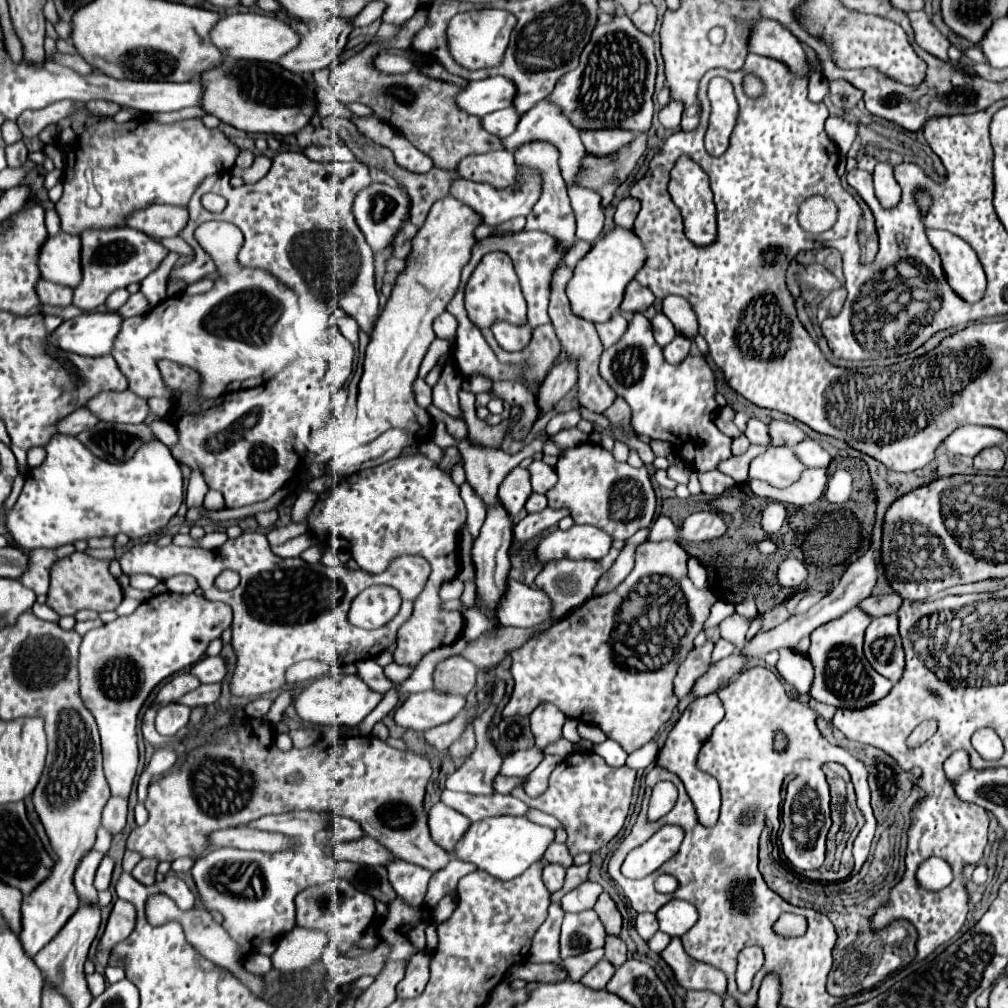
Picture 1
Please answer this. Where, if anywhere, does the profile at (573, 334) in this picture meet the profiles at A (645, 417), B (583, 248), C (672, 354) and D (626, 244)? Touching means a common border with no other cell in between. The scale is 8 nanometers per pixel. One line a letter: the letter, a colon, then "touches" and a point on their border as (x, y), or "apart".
A: touches (602, 377)
B: touches (568, 265)
C: apart
D: touches (570, 305)

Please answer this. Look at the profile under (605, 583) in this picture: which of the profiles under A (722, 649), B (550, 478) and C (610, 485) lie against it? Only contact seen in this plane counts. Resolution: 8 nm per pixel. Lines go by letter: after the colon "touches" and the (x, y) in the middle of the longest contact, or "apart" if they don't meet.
A: apart
B: apart
C: touches (636, 531)

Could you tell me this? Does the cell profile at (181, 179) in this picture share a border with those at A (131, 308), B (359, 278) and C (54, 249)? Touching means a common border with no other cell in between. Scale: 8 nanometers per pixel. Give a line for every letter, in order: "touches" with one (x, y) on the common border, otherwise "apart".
A: apart
B: touches (202, 181)
C: touches (70, 233)

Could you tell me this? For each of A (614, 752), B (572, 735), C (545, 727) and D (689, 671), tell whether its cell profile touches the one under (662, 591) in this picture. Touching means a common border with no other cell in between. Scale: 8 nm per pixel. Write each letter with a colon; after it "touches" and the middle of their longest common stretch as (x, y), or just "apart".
A: touches (618, 744)
B: touches (574, 718)
C: touches (554, 706)
D: touches (676, 673)

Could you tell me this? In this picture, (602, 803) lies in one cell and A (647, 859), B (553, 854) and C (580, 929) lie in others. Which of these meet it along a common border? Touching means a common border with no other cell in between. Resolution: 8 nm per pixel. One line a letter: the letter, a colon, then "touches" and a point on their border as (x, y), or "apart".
A: apart
B: touches (568, 850)
C: apart

